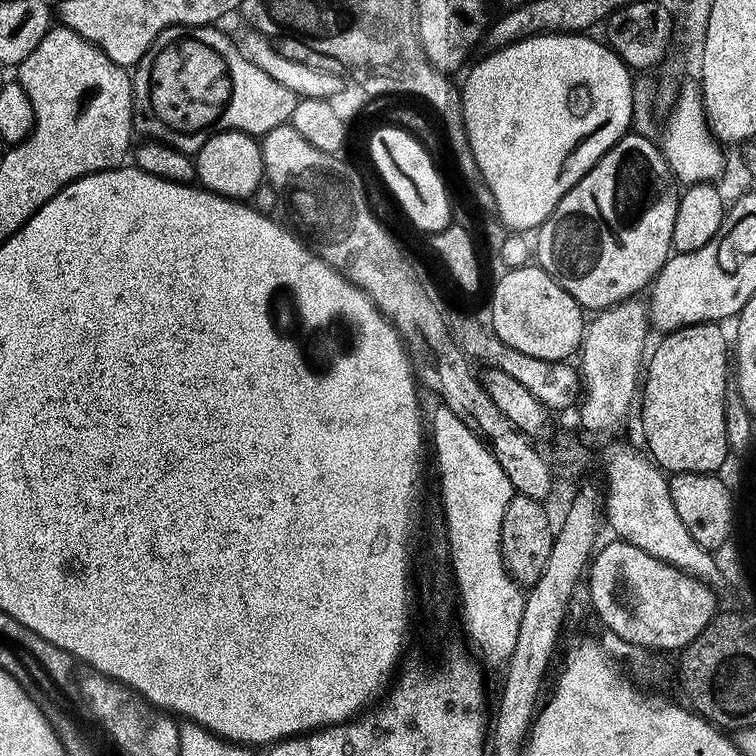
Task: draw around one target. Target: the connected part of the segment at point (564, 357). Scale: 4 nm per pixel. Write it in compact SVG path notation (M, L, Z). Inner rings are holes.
M538 266L509 268L503 274L492 288L490 328L495 336L531 358L567 361L575 357L584 343L586 327L586 312L580 303Z

